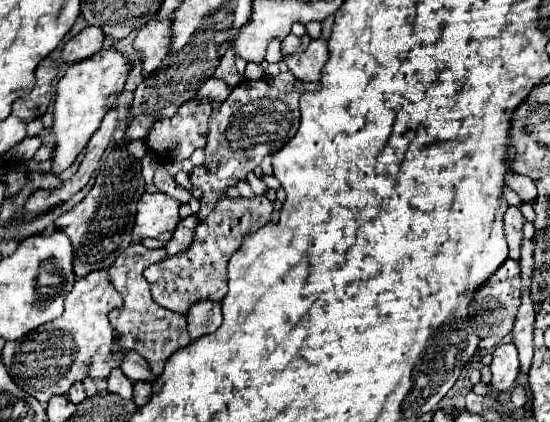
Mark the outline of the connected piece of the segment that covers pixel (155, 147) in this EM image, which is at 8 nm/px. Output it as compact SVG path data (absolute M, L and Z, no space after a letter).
M185 101L185 105L181 105L177 109L177 113L169 119L159 119L153 123L153 127L149 129L147 137L145 137L145 145L147 149L161 161L161 163L169 163L169 161L183 161L189 159L191 153L195 149L203 149L207 145L207 133L209 133L209 115L211 115L213 107L211 101Z

